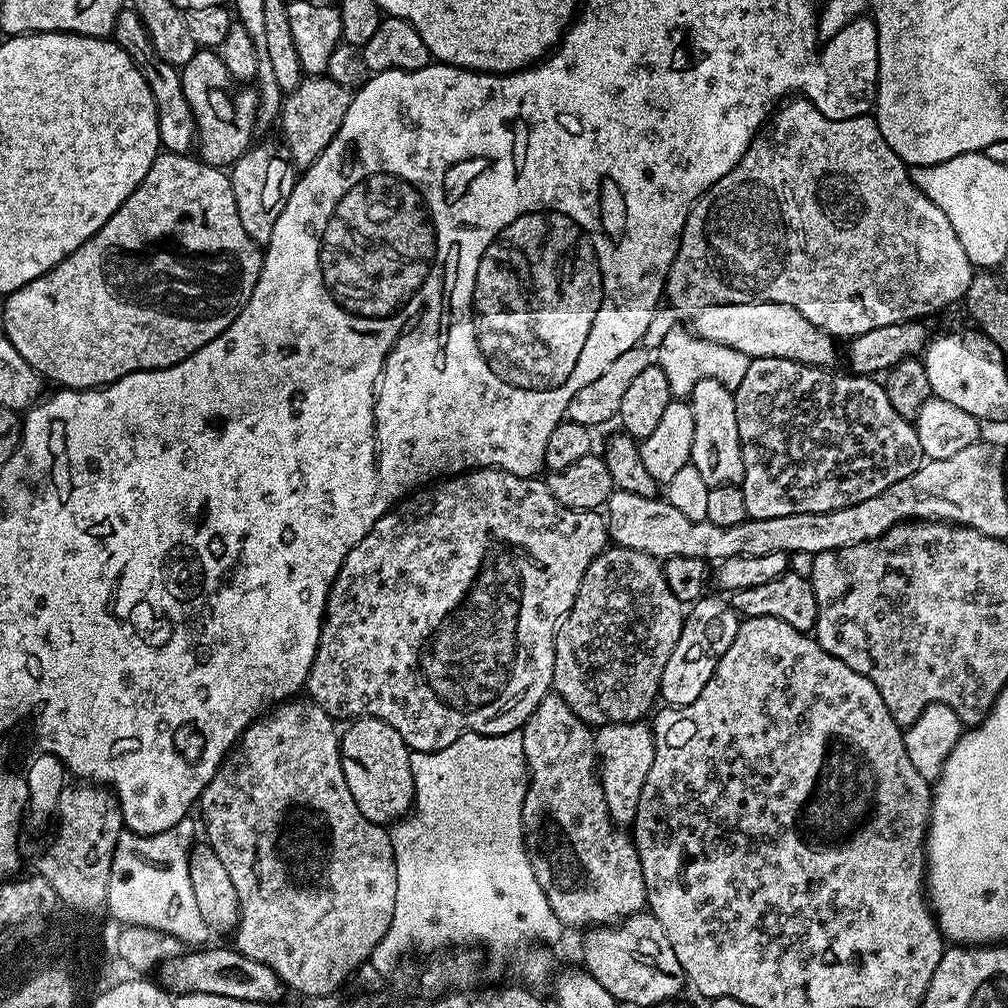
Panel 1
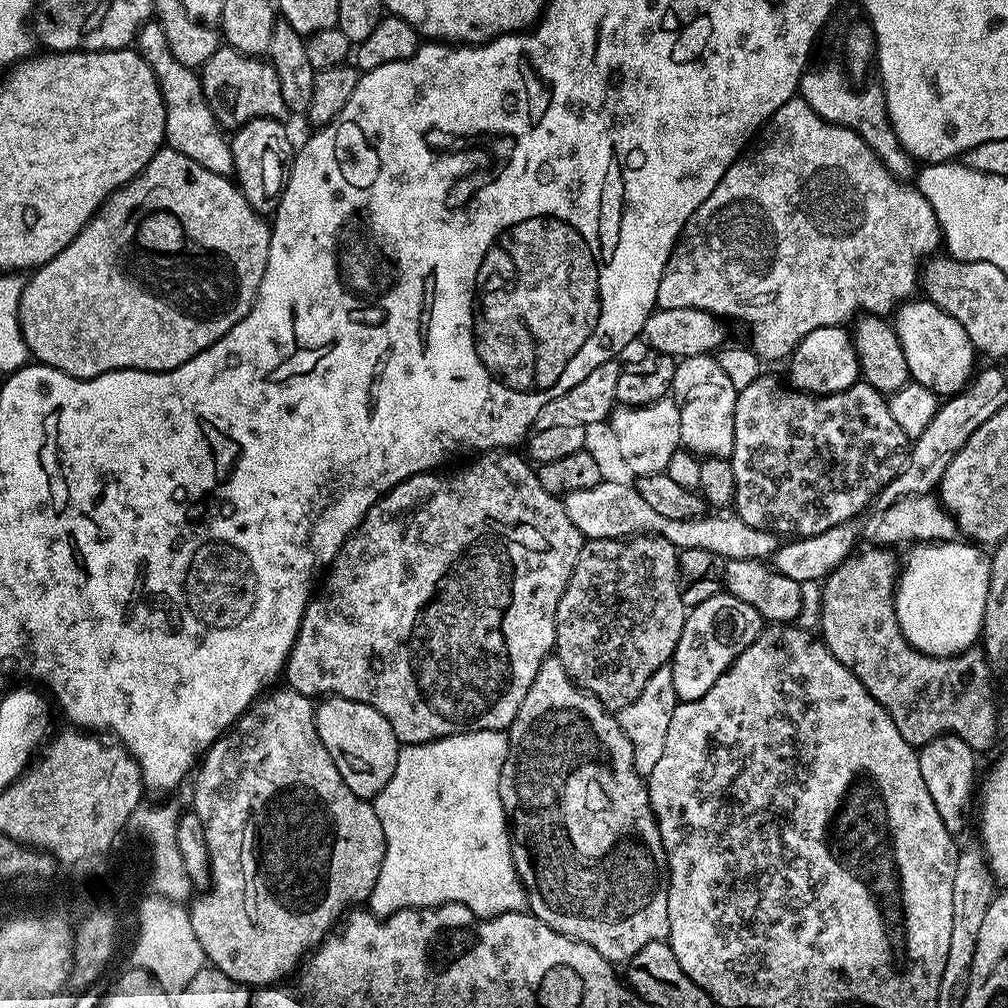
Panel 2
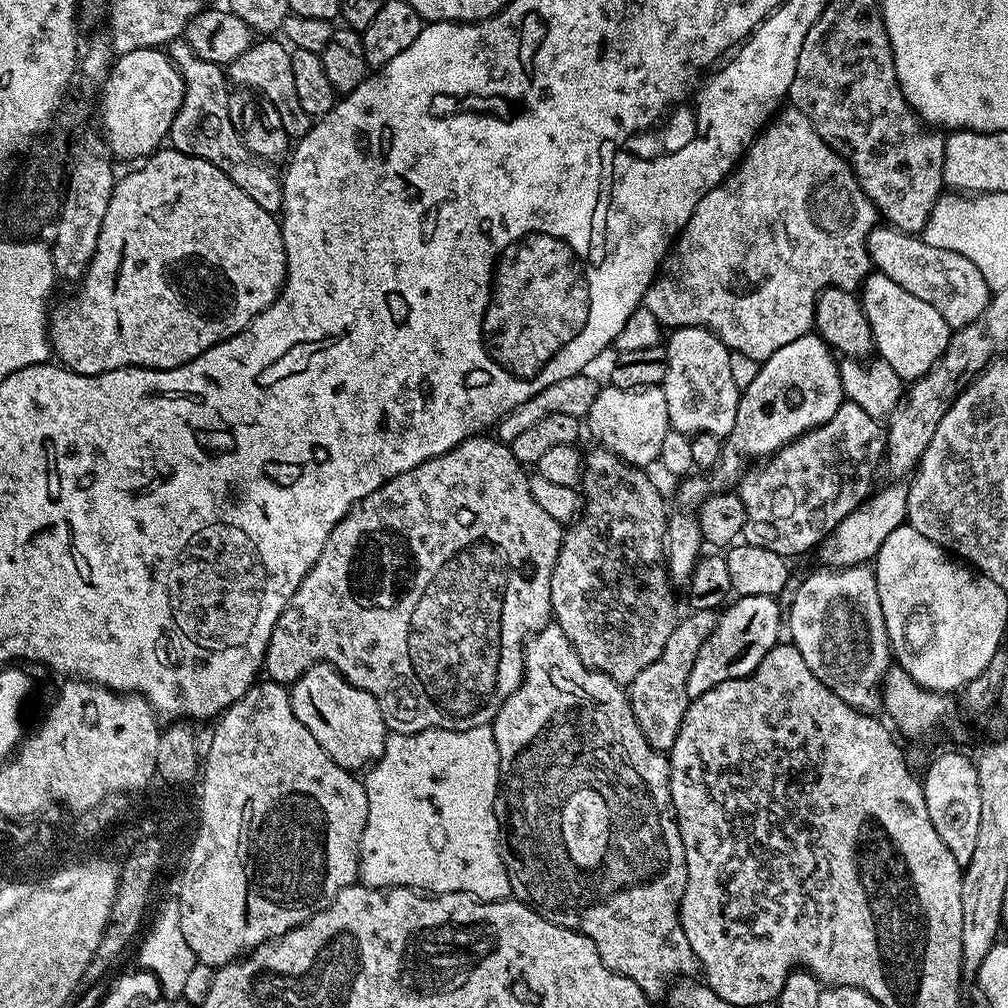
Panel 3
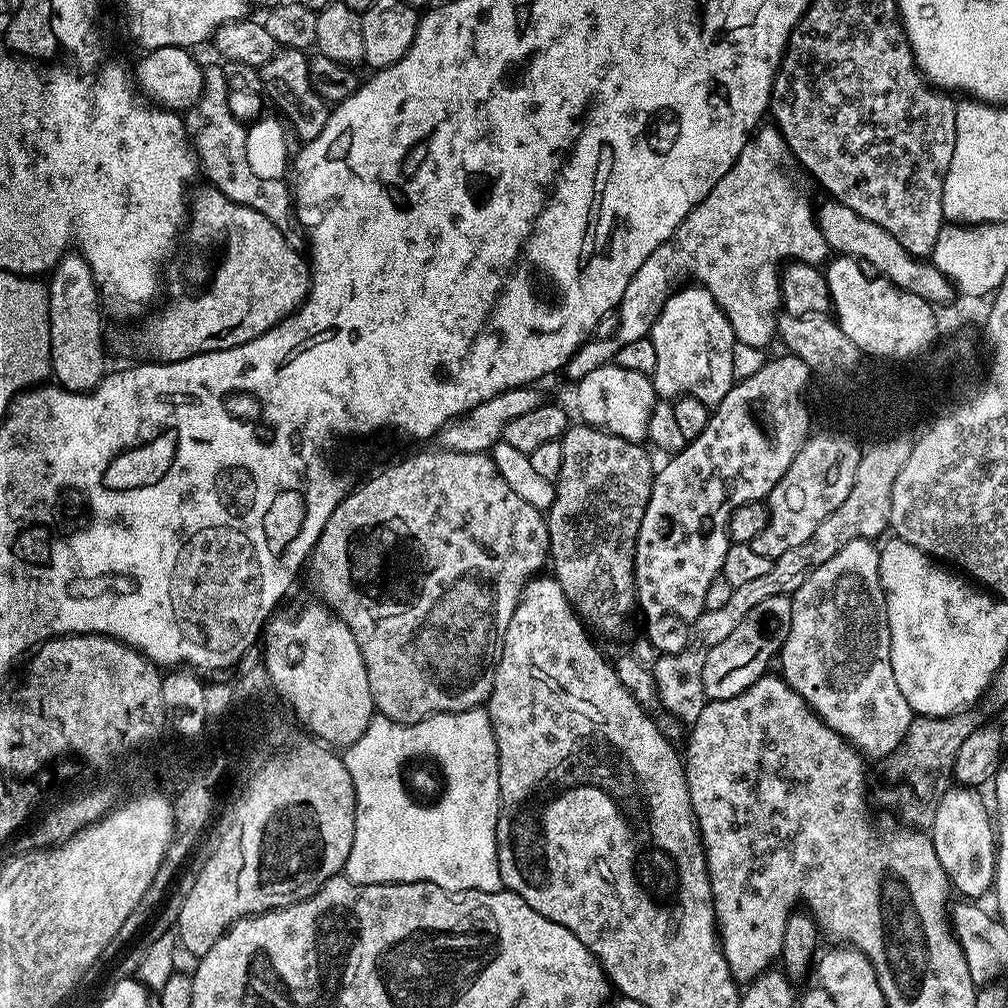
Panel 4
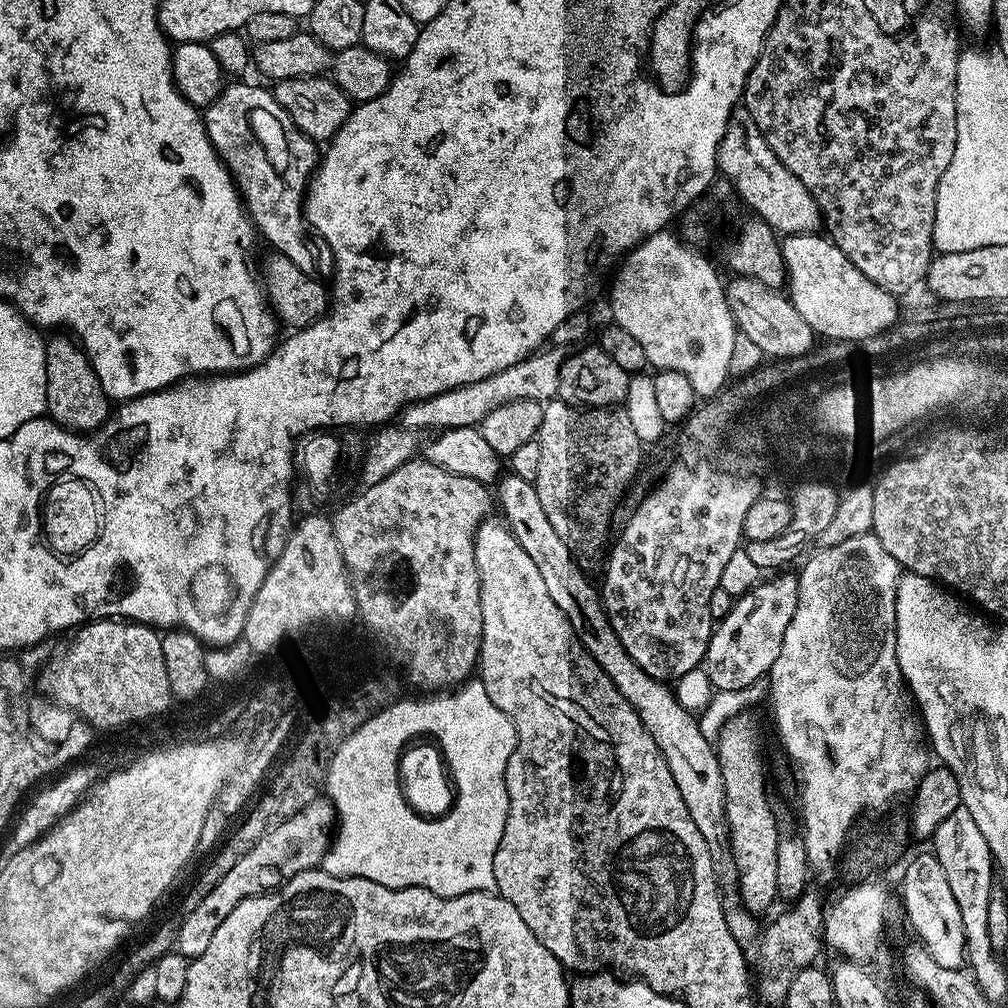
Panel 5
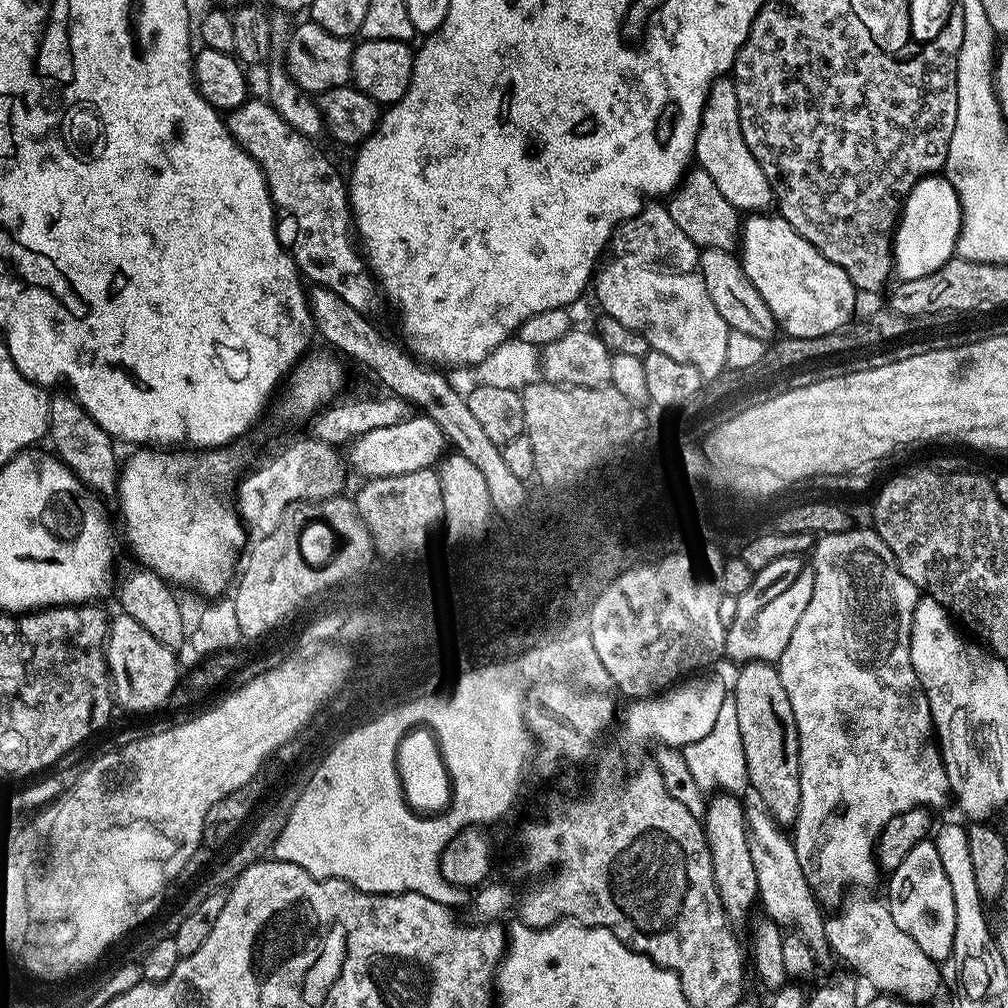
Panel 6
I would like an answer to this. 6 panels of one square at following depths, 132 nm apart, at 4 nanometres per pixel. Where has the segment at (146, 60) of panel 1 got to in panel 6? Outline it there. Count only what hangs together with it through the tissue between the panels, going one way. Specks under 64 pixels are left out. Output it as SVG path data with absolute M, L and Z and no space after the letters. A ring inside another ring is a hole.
M267 99L245 100L242 106L227 113L226 123L229 134L240 143L242 150L246 150L246 154L250 154L254 162L258 162L258 166L264 172L272 206L276 210L278 242L292 253L301 277L315 287L334 290L334 294L338 294L342 302L354 306L354 310L365 314L371 313L371 308L379 306L382 296L378 291L378 281L372 275L372 270L352 233L354 217L352 206L348 202L345 177L340 177L339 170L320 153L320 148L316 145L317 141L313 137L302 135L296 128L288 125Z

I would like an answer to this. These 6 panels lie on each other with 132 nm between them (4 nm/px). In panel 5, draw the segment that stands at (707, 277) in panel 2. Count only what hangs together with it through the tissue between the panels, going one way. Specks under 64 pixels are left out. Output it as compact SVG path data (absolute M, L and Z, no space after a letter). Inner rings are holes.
M553 345L537 351L522 362L491 375L490 378L408 404L407 407L401 409L399 423L403 428L419 432L425 431L424 428L436 428L432 430L470 428L479 425L486 414L490 414L492 410L496 410L499 405L505 405L506 402L528 400L545 403L555 399L559 393L560 370L567 357L567 349L563 346Z

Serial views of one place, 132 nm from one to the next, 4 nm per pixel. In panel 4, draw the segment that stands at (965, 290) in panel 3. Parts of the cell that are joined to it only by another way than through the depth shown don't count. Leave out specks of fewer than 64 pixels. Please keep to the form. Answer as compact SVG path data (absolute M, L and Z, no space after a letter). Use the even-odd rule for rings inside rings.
M831 198L825 201L825 204L818 208L818 223L833 253L850 256L854 260L863 262L869 269L879 273L883 279L892 281L900 288L905 288L907 292L918 294L926 301L947 302L952 300L953 285L927 259L909 256L904 247L886 229L862 218L862 214L854 214L850 206L839 204Z

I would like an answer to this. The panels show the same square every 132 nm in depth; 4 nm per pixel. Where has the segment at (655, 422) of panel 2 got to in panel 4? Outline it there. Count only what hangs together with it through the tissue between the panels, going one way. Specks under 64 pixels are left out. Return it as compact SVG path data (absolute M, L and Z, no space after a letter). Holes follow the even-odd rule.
M609 362L575 381L574 388L576 408L580 411L579 419L583 423L627 440L640 442L647 437L650 414L658 397L651 379L645 373L626 370L614 362Z

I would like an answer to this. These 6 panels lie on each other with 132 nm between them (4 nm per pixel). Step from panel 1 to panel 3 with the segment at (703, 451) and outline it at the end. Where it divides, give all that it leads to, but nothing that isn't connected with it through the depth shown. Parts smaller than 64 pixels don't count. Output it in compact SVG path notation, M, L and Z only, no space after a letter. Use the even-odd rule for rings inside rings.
M678 328L666 340L668 369L662 385L666 394L666 410L669 425L675 431L685 434L705 432L726 438L730 430L734 430L734 422L738 416L738 402L742 389L734 382L734 374L730 374L730 350L708 328Z

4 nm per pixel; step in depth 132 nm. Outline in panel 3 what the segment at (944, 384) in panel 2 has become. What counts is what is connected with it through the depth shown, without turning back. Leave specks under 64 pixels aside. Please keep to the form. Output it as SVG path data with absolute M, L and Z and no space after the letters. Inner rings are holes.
M873 271L864 280L859 298L876 343L875 351L879 359L894 366L894 374L898 374L901 380L917 380L940 361L940 356L948 345L950 329L942 314L938 314L938 310L934 310L930 302L914 298L914 294L902 290L898 282L877 271Z

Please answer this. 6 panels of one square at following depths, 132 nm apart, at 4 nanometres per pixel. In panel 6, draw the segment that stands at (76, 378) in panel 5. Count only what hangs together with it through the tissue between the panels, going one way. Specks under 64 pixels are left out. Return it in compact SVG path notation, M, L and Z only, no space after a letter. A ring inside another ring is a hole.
M65 394L65 396L53 395L51 397L48 405L48 436L50 441L52 440L53 446L51 445L51 447L54 449L55 455L59 456L71 472L83 482L85 488L101 497L108 496L111 492L113 495L117 491L118 460L116 464L116 452L112 449L114 441L106 434L106 430L102 430L102 426L98 426L98 422L94 422L94 418L90 418L90 414L86 414L86 410L76 401L75 396Z

